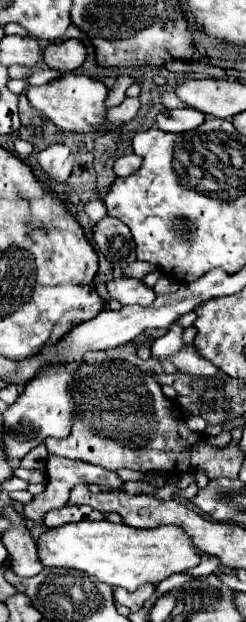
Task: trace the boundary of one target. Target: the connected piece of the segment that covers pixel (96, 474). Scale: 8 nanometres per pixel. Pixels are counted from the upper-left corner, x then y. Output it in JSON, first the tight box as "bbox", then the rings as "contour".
{"bbox":[24,455,122,523],"contour":[[[48,455],[46,459],[46,489],[38,495],[34,495],[34,499],[30,503],[24,503],[24,517],[34,521],[34,523],[42,523],[44,515],[52,509],[62,509],[68,501],[68,493],[76,483],[96,483],[96,485],[110,485],[112,489],[120,489],[122,487],[122,479],[114,473],[114,471],[106,471],[102,467],[84,463],[84,461],[74,461],[74,459],[64,459],[64,457],[56,457],[56,455]]]}

